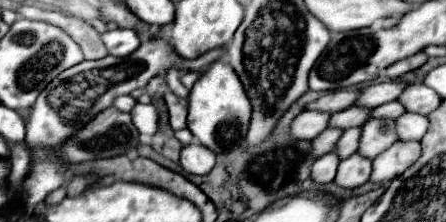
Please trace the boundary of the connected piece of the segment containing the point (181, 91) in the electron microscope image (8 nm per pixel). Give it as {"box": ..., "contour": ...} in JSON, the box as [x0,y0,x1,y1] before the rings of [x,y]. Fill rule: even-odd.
{"box":[165,67,189,97],"contour":[[[175,67],[167,69],[167,73],[165,73],[165,81],[167,81],[169,89],[171,89],[175,95],[179,95],[179,97],[187,97],[187,95],[189,95],[189,89],[185,89],[183,83],[181,83],[181,75],[183,75],[183,73],[185,73],[183,69],[175,69]]]}

